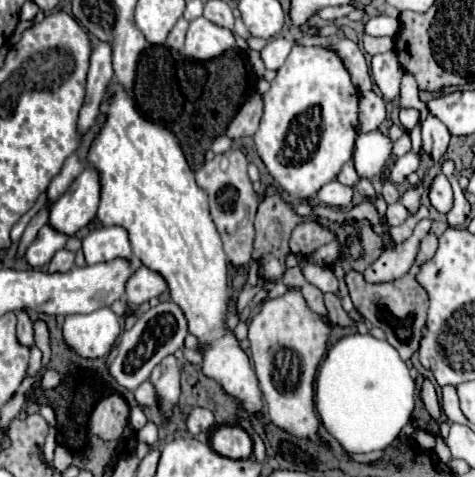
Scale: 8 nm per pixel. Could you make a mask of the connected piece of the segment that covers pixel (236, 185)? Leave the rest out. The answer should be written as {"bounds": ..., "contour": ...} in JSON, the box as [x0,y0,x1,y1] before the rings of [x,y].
{"bounds":[196,148,260,268],"contour":[[[232,148],[224,154],[214,156],[196,172],[196,184],[204,188],[210,198],[210,214],[222,236],[224,252],[232,262],[232,266],[236,268],[250,264],[252,242],[254,242],[254,216],[260,204],[260,198],[254,192],[254,186],[248,178],[246,166],[248,166],[246,156],[238,148]]]}

